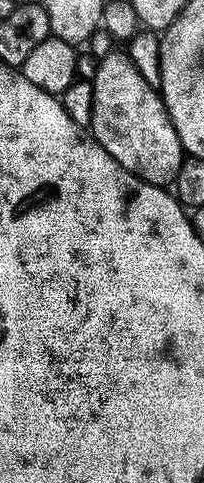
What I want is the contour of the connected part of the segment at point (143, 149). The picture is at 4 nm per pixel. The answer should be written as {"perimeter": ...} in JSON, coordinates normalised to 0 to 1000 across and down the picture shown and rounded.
{"perimeter":[[[549,108],[529,116],[485,120],[471,157],[451,168],[461,213],[431,263],[441,275],[500,300],[510,315],[529,315],[529,323],[574,331],[627,358],[657,360],[706,377],[740,377],[750,385],[828,387],[892,356],[902,313],[863,282],[863,265],[824,240],[814,219],[794,213],[789,193],[760,178],[725,174],[706,157],[686,157],[667,133],[647,133],[637,118],[598,108]]]}

